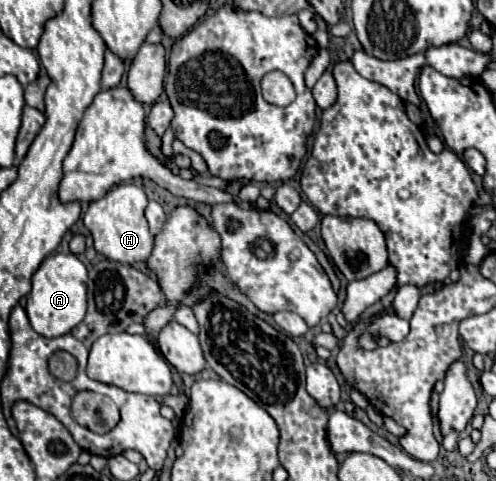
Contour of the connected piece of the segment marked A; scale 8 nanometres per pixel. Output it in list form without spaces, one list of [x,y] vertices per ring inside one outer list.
[[[72,253],[48,255],[32,277],[32,291],[26,303],[26,315],[36,333],[44,337],[60,337],[70,333],[86,313],[86,265]]]

